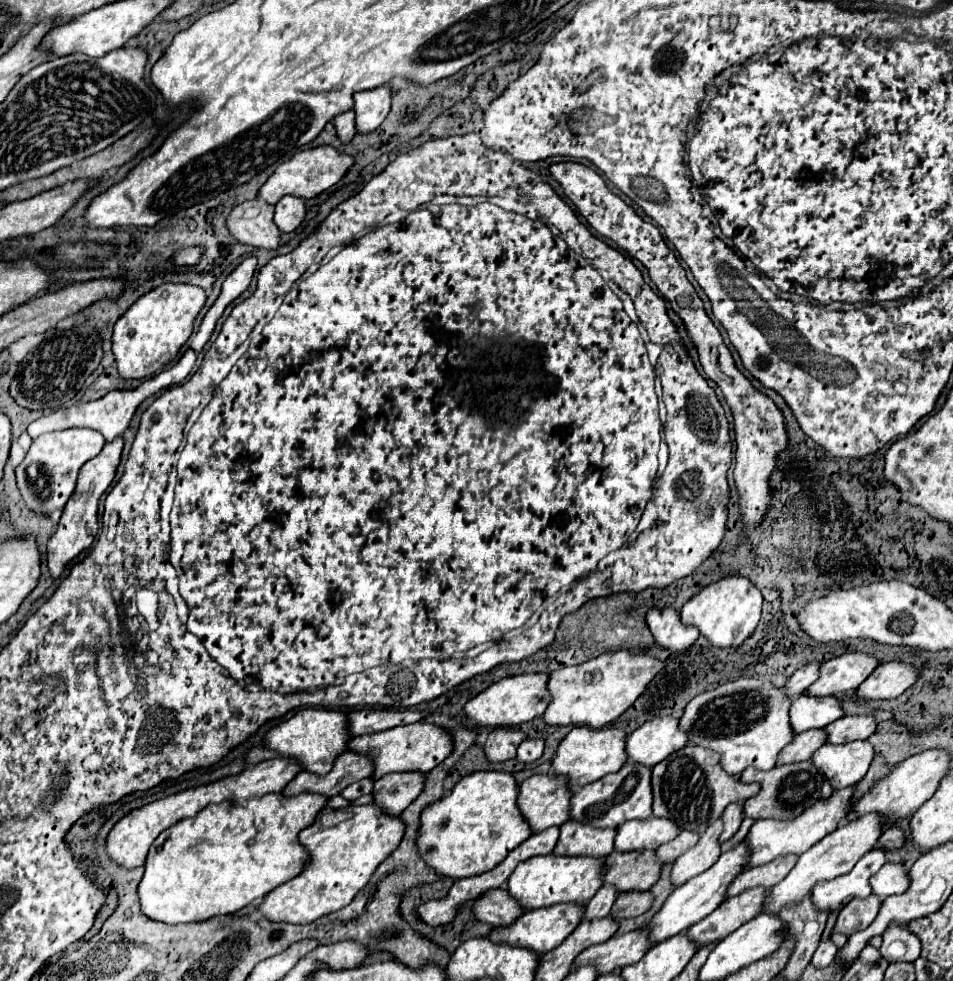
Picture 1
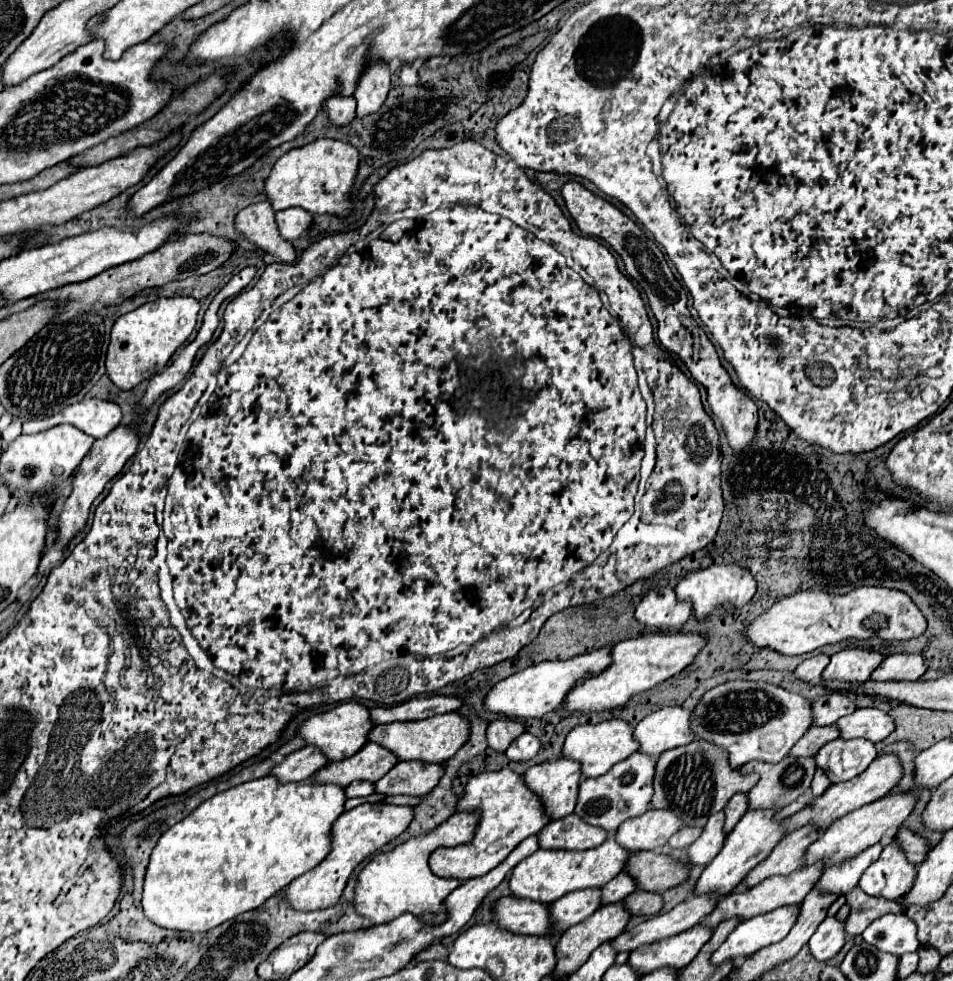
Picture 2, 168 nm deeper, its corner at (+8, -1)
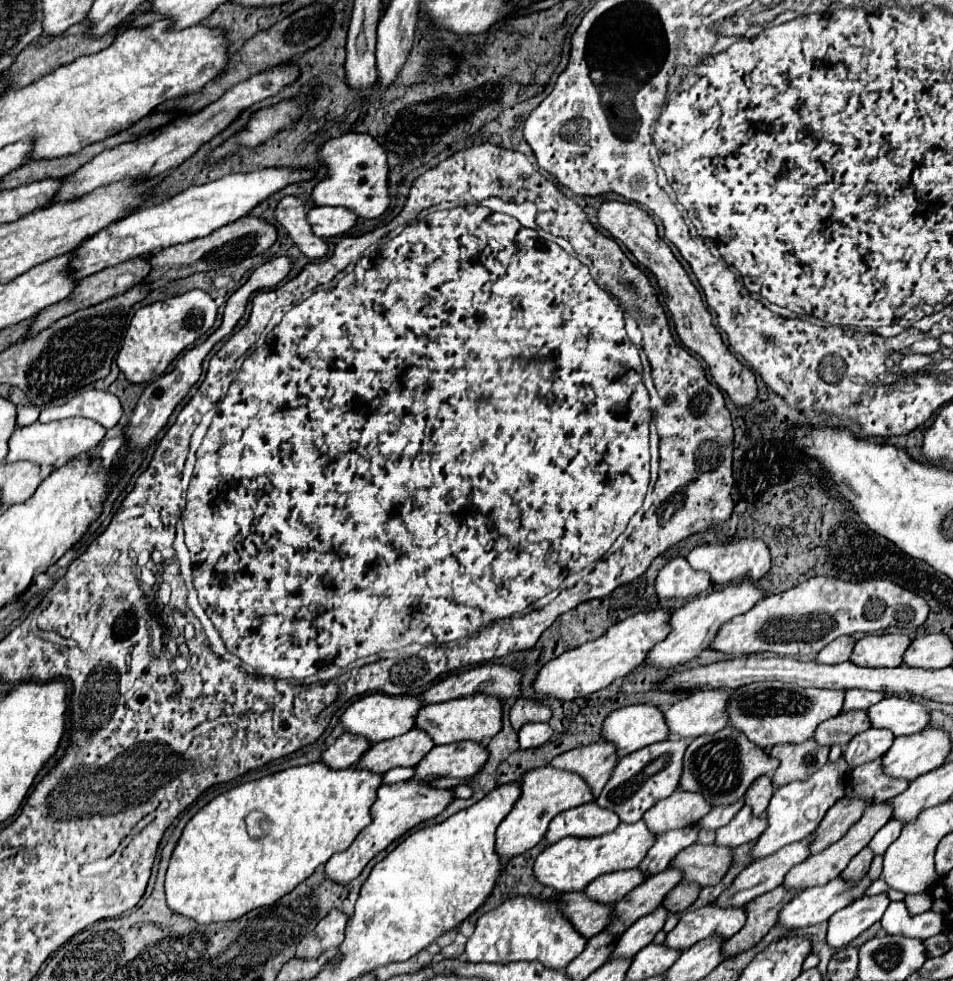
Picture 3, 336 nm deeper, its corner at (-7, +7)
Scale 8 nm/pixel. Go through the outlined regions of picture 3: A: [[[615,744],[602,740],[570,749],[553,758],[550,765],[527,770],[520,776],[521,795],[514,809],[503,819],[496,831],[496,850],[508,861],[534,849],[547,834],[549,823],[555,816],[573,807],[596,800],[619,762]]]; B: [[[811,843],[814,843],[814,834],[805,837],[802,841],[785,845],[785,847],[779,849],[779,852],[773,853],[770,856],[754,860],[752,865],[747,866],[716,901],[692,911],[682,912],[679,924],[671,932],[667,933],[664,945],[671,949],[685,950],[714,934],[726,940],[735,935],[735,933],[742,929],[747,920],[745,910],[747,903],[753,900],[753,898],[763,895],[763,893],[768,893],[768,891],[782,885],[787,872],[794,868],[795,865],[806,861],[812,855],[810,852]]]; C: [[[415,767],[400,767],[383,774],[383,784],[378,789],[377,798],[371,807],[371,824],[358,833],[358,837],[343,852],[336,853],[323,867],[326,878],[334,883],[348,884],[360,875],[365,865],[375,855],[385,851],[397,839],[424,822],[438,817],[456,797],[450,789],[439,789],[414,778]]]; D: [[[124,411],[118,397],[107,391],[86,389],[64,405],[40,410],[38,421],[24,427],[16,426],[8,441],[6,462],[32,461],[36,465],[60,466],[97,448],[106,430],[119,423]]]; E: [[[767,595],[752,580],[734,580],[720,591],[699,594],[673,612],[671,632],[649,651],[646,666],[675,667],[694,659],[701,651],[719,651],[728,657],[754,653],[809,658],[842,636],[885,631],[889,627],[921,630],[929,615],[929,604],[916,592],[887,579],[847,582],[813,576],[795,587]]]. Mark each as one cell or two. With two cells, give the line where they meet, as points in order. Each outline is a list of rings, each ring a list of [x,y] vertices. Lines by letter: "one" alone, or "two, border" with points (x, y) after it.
A: two, border (550, 765), (576, 772), (596, 797)
B: two, border (713, 903), (720, 906), (744, 906)
C: two, border (413, 778), (398, 781), (383, 784)
D: two, border (38, 420), (48, 422), (65, 416), (87, 416), (96, 420), (105, 430)
E: two, border (764, 597), (745, 612), (727, 620), (718, 629), (708, 648)

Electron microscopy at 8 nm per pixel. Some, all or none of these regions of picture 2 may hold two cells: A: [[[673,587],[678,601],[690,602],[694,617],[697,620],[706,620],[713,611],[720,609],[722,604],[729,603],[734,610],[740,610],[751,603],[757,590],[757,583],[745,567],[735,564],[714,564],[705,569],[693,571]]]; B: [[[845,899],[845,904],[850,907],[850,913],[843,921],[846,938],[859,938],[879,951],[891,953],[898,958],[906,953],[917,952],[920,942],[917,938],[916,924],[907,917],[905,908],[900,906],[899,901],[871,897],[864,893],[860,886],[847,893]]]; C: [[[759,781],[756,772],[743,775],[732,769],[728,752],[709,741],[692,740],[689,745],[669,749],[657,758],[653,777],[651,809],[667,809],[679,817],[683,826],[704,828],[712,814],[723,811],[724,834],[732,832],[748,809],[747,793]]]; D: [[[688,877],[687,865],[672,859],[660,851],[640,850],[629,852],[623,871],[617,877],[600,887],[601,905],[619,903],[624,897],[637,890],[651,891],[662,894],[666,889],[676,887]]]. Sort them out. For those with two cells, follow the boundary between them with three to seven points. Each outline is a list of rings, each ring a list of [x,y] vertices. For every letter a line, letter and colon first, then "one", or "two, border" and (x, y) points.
A: one
B: two, border (904, 912), (891, 912), (878, 916), (859, 937)
C: two, border (746, 794), (736, 792), (727, 801), (723, 810)
D: two, border (623, 871), (626, 871), (634, 879), (637, 889)

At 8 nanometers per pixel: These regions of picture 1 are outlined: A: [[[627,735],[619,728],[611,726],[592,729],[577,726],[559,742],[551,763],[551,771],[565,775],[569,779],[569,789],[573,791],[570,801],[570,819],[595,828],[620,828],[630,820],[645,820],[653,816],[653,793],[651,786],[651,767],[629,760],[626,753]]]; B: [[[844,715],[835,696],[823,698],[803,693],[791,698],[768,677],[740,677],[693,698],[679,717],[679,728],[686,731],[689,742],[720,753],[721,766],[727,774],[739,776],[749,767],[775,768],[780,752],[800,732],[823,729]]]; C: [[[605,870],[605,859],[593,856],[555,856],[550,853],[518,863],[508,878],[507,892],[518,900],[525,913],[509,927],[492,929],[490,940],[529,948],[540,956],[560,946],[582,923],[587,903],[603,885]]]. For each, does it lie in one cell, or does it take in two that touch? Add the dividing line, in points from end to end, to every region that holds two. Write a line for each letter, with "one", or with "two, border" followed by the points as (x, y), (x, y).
A: two, border (628, 758), (623, 766), (616, 771), (607, 773), (573, 791)
B: two, border (793, 698), (788, 714), (790, 725), (797, 734)
C: two, border (586, 904), (563, 902), (525, 911)

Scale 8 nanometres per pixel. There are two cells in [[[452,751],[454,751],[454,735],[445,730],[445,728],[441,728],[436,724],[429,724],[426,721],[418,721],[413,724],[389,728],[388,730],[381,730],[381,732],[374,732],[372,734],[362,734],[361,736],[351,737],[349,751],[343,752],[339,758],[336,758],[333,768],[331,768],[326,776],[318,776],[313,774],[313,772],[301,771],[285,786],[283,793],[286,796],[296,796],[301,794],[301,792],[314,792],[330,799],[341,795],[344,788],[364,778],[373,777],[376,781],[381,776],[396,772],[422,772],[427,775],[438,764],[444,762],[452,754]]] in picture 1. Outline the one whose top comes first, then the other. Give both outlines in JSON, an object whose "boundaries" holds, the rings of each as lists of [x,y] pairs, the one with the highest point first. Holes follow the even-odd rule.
{"boundaries":[[[[418,721],[413,724],[381,730],[381,732],[351,737],[349,751],[362,753],[372,760],[375,781],[381,776],[396,772],[422,772],[427,775],[452,754],[454,735],[436,724]]],[[[346,751],[336,758],[333,768],[326,776],[318,776],[313,772],[301,771],[285,786],[286,796],[296,796],[301,792],[314,792],[332,798],[341,795],[342,790],[354,782],[371,778],[374,765],[368,756],[355,751]]]]}

